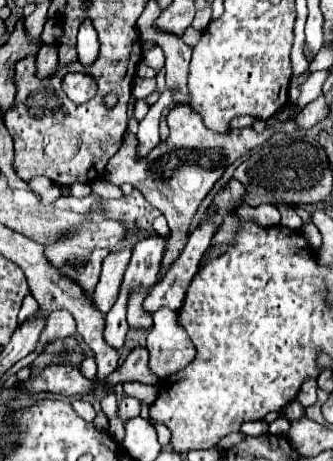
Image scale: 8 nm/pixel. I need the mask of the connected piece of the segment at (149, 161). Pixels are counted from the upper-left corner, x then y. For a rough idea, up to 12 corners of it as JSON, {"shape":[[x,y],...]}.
{"shape":[[171,109],[141,161],[127,133],[105,179],[165,215],[159,277],[181,257],[199,203],[235,159],[275,133],[215,133]]}

